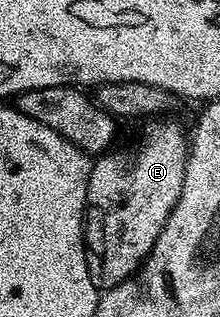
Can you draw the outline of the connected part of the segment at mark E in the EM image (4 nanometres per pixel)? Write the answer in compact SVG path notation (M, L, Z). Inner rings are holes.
M170 119L149 120L140 137L140 145L133 149L116 147L92 161L86 187L88 203L84 206L84 258L90 267L90 279L101 290L114 288L143 266L154 243L158 243L158 235L162 235L162 227L166 227L166 219L170 219L170 211L174 211L182 195L190 141L186 129L184 133L178 122L166 120Z

